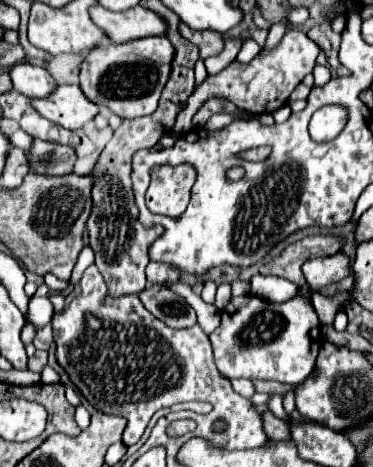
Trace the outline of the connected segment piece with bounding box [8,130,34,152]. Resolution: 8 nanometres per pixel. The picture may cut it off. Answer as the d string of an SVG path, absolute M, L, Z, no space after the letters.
M16 130L16 132L10 134L8 138L10 138L10 142L12 142L14 146L18 146L18 148L22 148L22 150L26 150L26 152L28 152L28 148L32 146L32 140L34 140L34 138L28 136L24 130Z

